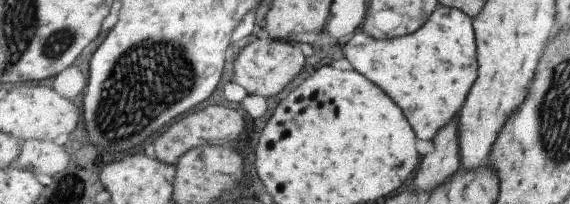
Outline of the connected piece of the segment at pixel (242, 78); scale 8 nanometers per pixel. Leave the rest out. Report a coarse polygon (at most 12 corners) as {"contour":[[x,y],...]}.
{"contour":[[256,39],[234,65],[248,94],[281,93],[305,67],[297,43]]}

